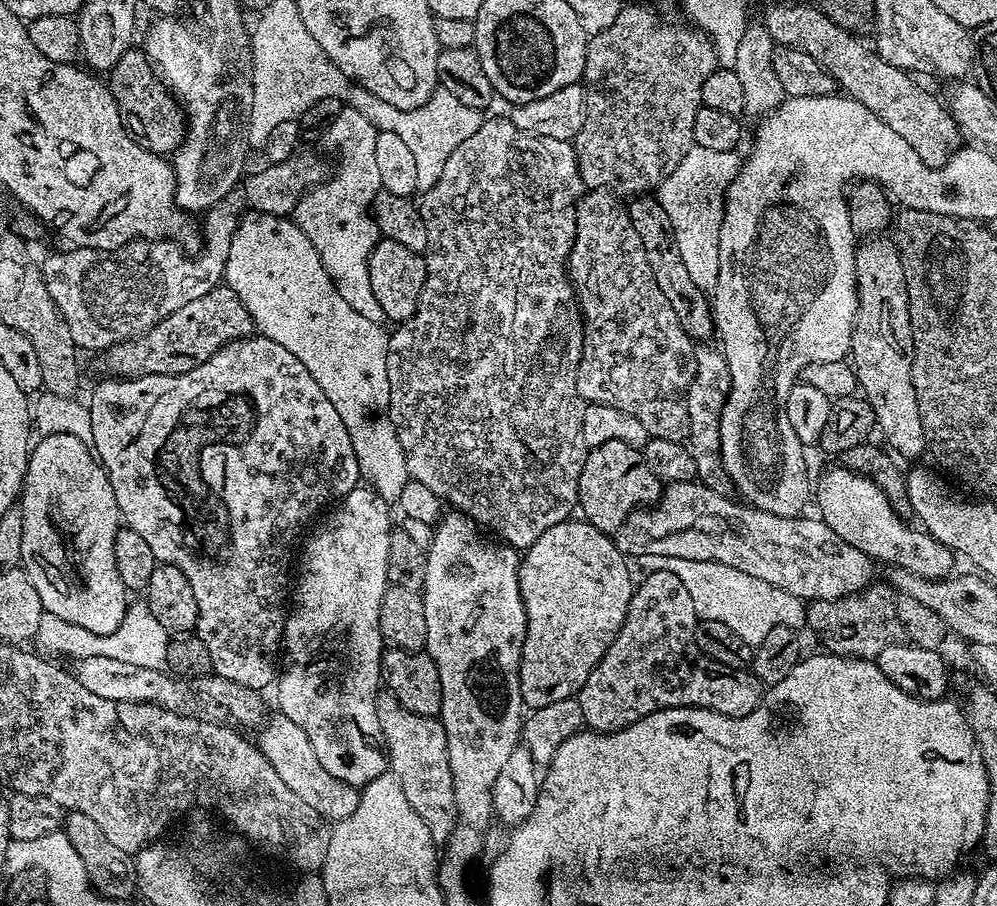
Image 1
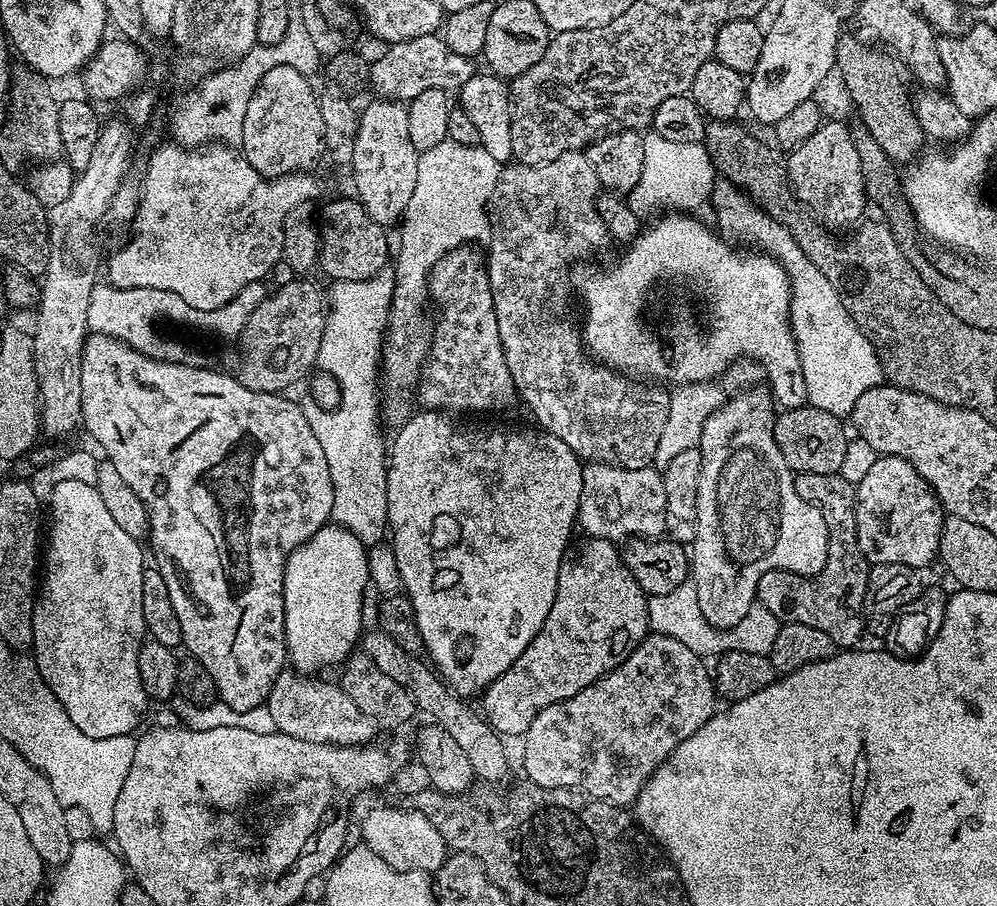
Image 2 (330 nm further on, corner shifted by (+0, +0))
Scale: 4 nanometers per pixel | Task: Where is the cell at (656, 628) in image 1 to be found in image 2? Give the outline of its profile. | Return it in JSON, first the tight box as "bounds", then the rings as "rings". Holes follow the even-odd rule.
{"bounds":[522,632,718,805],"rings":[[[657,632],[645,636],[644,641],[618,667],[607,672],[602,678],[598,678],[590,686],[586,686],[586,690],[574,694],[574,698],[566,698],[562,702],[554,702],[554,706],[546,706],[546,710],[542,710],[538,714],[538,718],[534,718],[534,722],[528,724],[528,728],[524,731],[522,737],[522,743],[524,743],[524,772],[528,775],[525,777],[531,783],[543,788],[579,790],[583,795],[593,800],[601,800],[604,804],[635,805],[636,799],[639,798],[640,792],[644,789],[645,782],[654,774],[654,770],[658,770],[658,766],[662,766],[662,762],[666,762],[666,758],[670,758],[670,754],[678,745],[686,742],[686,738],[690,738],[690,734],[697,732],[718,711],[714,676],[709,665],[707,668],[704,664],[707,664],[705,657],[694,654],[694,650],[682,646],[682,642],[678,642],[678,638],[658,634]]]}

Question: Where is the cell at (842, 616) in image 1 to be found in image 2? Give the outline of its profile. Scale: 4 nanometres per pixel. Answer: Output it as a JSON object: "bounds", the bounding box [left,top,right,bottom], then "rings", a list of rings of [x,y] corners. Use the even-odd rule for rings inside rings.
{"bounds":[756,472,869,650],"rings":[[[805,472],[795,473],[796,493],[806,502],[816,505],[820,509],[828,531],[828,557],[826,566],[805,574],[800,570],[777,570],[762,574],[762,578],[756,587],[756,599],[764,605],[774,618],[778,618],[781,624],[805,624],[814,626],[818,630],[826,630],[830,638],[841,649],[852,650],[857,647],[860,635],[865,635],[864,626],[864,599],[866,598],[866,582],[868,581],[869,563],[860,553],[856,545],[856,490],[854,485],[839,474],[806,474]]]}

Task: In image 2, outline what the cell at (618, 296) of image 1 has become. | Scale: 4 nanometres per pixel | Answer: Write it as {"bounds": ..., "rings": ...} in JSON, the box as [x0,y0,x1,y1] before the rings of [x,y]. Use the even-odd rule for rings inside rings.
{"bounds":[487,150,668,468],"rings":[[[571,150],[553,161],[543,161],[541,165],[512,162],[501,167],[500,177],[487,207],[488,281],[490,294],[494,298],[498,338],[502,342],[506,366],[512,381],[516,383],[519,399],[522,404],[524,400],[525,406],[537,420],[533,421],[543,431],[554,434],[554,438],[562,438],[562,442],[566,442],[566,446],[570,446],[570,450],[581,461],[617,464],[620,468],[643,468],[655,457],[658,438],[668,417],[665,393],[635,388],[615,371],[593,363],[586,355],[577,317],[576,320],[572,317],[568,267],[575,260],[610,244],[606,223],[602,222],[596,209],[596,199],[601,192],[598,174],[594,174],[594,166],[590,166],[583,151]]]}

